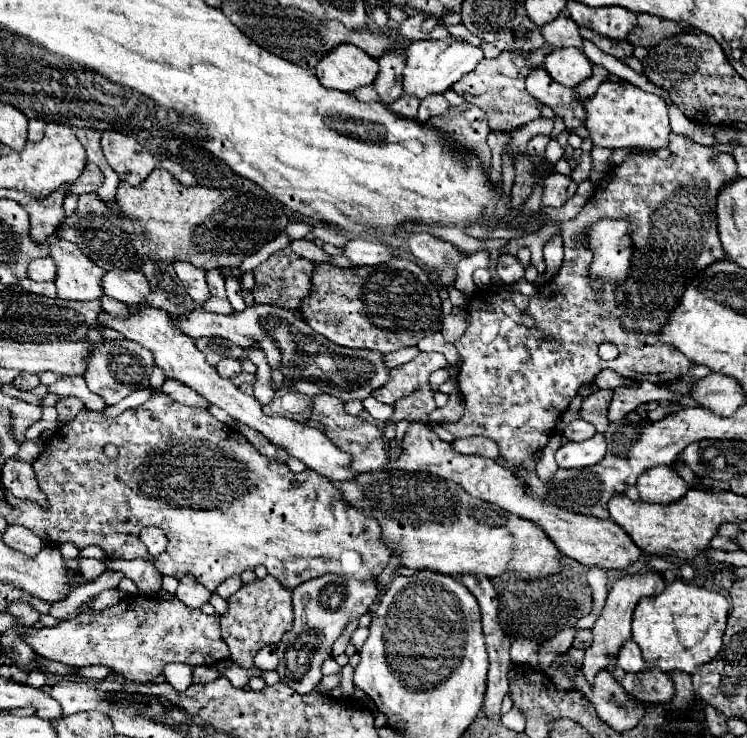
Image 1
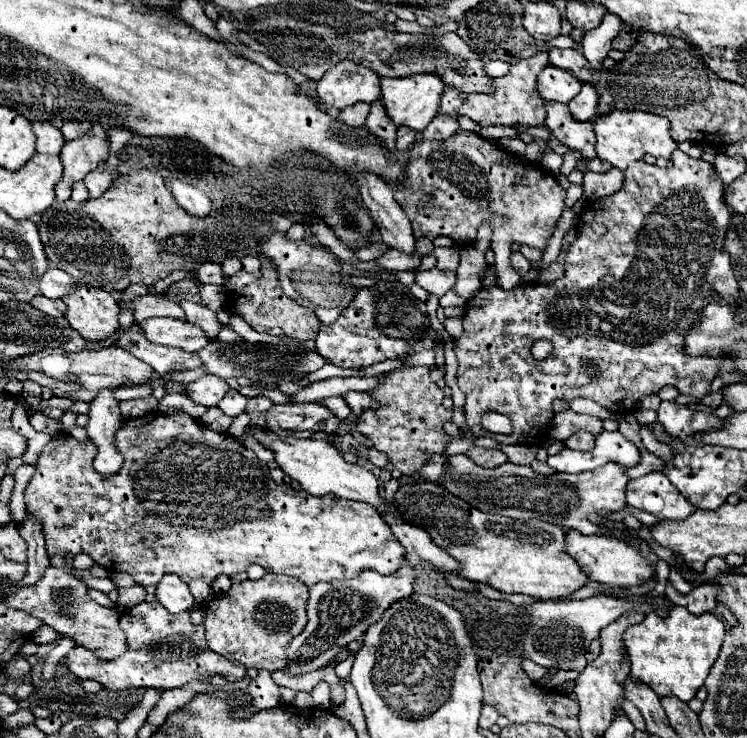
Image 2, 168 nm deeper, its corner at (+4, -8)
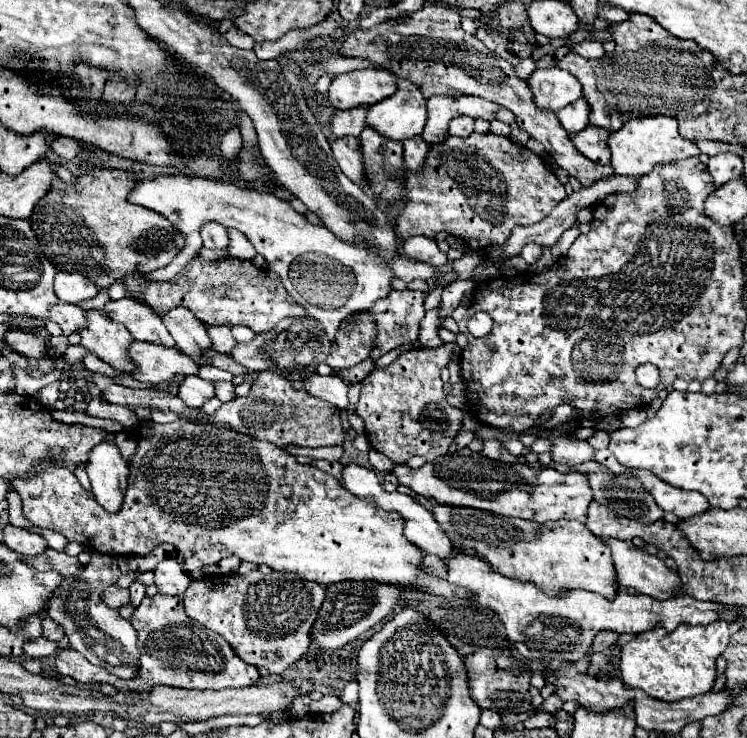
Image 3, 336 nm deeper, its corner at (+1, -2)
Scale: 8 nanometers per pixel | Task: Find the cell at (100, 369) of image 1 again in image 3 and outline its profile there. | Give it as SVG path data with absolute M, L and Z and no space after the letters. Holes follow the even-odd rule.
M100 442L90 452L90 462L86 468L90 482L92 482L92 494L96 502L106 512L118 512L124 500L124 492L128 486L128 464L120 456L114 442Z

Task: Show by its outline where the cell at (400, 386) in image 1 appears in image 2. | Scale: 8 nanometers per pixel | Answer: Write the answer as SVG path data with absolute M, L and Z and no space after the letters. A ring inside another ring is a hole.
M347 392L343 396L343 400L349 404L349 408L351 408L351 412L355 416L365 412L367 408L379 408L379 402L371 394L367 394L367 392Z

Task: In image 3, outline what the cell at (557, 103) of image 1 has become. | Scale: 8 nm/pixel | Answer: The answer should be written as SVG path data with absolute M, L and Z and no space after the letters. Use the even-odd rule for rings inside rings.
M586 126L580 134L570 134L570 140L578 148L578 152L584 154L588 160L594 160L598 164L610 164L608 136L610 132L602 128Z

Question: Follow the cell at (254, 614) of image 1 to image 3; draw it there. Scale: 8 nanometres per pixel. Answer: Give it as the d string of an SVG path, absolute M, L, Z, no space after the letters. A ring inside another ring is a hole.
M254 570L250 574L236 574L236 572L216 574L204 580L190 582L188 590L184 592L184 610L192 620L220 634L244 662L256 668L266 668L270 674L282 674L290 664L298 662L308 652L310 630L316 622L324 598L326 586L318 582L306 582L304 578L298 578L294 574L278 574L278 572L262 574Z

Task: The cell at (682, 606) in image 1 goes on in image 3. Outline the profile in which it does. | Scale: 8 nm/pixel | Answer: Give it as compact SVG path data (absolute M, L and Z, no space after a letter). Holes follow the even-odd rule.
M712 622L710 626L680 624L674 632L654 628L640 634L622 648L620 678L628 688L640 688L648 696L664 702L706 694L716 680L716 658L726 650L730 630L726 622Z

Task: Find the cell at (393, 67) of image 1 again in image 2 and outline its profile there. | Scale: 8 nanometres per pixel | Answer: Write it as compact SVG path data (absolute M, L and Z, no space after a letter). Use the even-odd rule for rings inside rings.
M375 100L371 102L371 112L367 116L367 124L365 124L389 150L395 148L395 124L391 124L391 120L387 120L387 112L383 112L383 100Z

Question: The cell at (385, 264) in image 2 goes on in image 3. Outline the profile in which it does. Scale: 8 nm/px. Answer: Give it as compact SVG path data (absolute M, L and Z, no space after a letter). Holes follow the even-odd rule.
M414 236L408 238L404 242L404 254L412 260L420 260L420 262L428 262L432 266L444 266L448 262L446 254L438 250L436 240L430 238L422 238L422 236Z

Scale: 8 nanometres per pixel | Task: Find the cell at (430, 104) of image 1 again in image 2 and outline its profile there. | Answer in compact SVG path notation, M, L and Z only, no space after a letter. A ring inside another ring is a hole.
M437 114L431 124L421 132L423 138L431 138L431 140L445 140L449 138L451 134L455 134L459 128L457 120L451 118L451 116L443 116L443 114Z

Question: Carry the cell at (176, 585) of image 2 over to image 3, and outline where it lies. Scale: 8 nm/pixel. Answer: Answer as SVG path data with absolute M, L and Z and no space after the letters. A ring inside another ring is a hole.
M166 558L154 568L154 584L160 594L182 596L190 584L190 578L174 558Z

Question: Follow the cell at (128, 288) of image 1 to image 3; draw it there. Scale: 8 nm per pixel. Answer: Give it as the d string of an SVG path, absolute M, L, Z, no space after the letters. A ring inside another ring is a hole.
M172 308L168 314L162 316L166 328L170 330L172 338L176 340L176 348L198 362L198 366L206 366L204 352L212 350L210 336L206 334L206 326L186 308Z

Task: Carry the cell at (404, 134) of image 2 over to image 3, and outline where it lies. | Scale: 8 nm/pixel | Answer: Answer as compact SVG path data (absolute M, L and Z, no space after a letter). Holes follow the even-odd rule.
M420 136L406 140L406 144L404 144L404 164L410 172L418 172L422 168L426 154L428 154L428 144Z

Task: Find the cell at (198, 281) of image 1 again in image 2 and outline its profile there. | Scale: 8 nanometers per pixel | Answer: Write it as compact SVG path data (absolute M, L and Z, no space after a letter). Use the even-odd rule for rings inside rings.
M183 300L181 308L185 310L185 318L197 326L201 326L205 330L205 334L209 338L217 338L219 332L219 320L215 316L215 312L211 312L207 306L203 304L195 304L189 300Z

